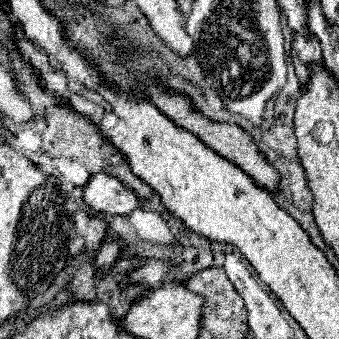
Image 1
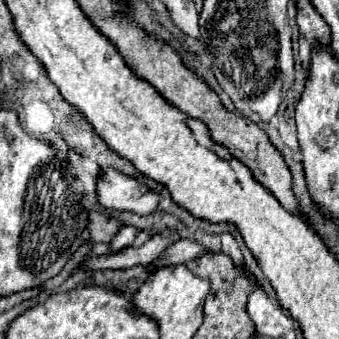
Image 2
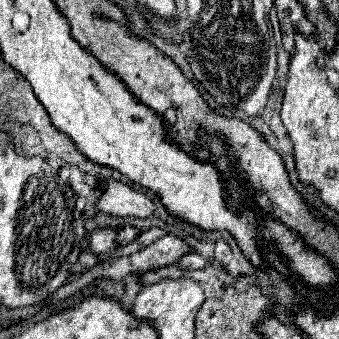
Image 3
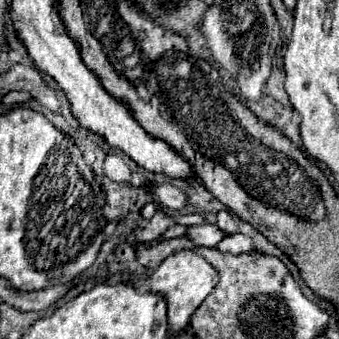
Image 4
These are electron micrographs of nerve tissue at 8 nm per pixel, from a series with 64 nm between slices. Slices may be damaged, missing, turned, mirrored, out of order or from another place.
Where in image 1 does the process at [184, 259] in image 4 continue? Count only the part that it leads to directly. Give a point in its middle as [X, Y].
[166, 318]

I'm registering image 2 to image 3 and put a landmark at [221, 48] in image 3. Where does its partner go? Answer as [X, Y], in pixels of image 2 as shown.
[236, 43]

